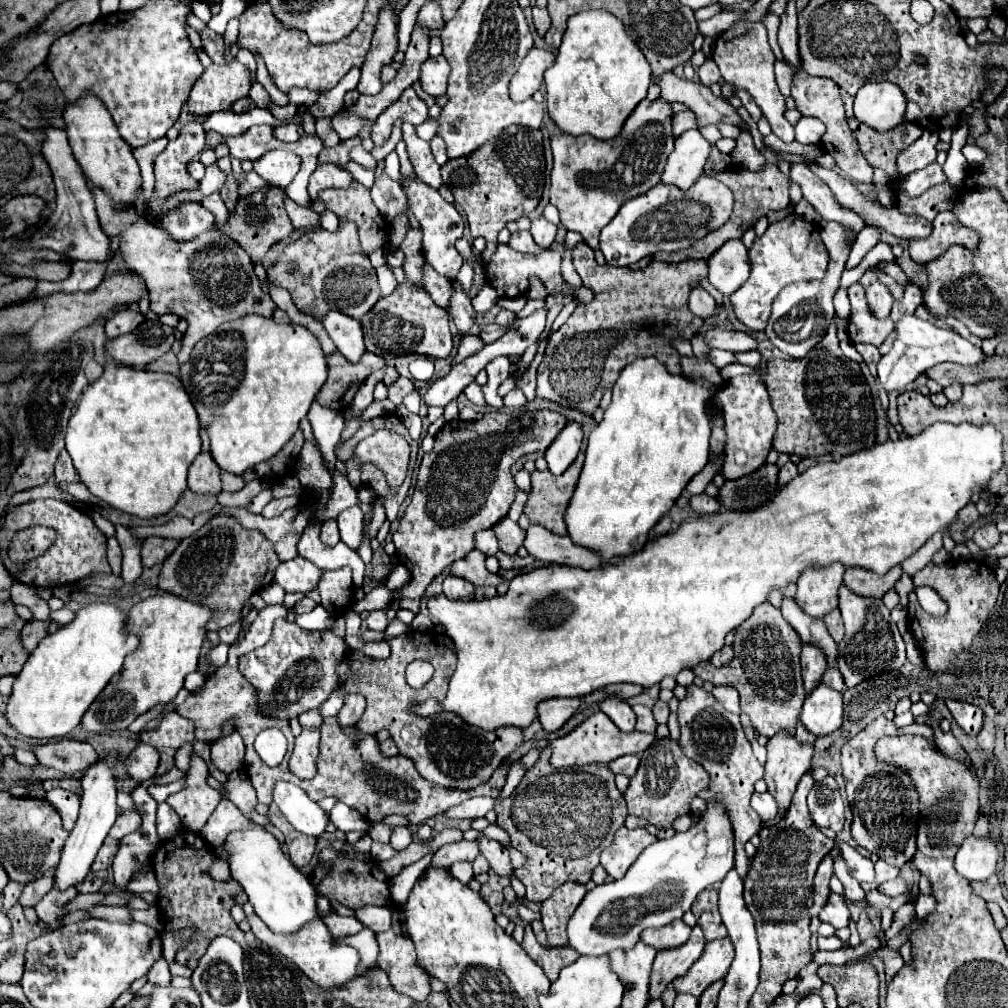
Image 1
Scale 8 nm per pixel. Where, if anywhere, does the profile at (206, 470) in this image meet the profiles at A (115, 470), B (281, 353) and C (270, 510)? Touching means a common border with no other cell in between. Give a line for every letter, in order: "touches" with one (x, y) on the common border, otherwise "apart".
A: touches (188, 469)
B: touches (215, 460)
C: apart

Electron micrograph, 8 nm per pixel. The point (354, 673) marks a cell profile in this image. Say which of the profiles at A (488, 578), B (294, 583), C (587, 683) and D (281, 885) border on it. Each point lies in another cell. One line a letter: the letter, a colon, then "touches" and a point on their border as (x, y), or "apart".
A: apart
B: apart
C: touches (445, 695)
D: apart

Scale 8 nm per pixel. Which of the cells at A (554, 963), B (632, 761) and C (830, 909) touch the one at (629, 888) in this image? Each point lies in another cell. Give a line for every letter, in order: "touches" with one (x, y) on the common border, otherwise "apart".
A: touches (575, 950)
B: apart
C: apart

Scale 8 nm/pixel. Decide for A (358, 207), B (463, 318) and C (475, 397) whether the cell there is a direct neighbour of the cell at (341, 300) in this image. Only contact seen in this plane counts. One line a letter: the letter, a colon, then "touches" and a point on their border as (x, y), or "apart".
A: touches (357, 235)
B: apart
C: apart

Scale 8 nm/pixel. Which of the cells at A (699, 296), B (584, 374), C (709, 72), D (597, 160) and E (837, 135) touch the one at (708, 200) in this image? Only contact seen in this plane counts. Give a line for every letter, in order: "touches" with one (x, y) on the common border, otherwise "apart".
A: apart
B: touches (617, 265)
C: apart
D: touches (620, 208)
E: apart

